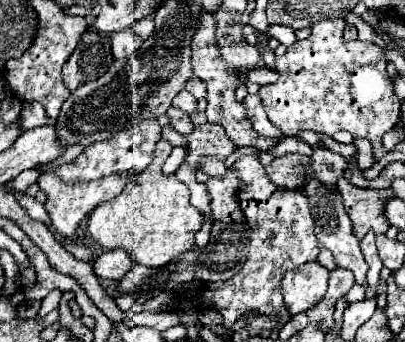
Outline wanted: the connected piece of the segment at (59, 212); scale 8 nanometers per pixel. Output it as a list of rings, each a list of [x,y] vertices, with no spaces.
[[[42,174],[38,180],[38,188],[46,194],[46,210],[50,212],[52,218],[52,226],[56,228],[58,234],[66,236],[66,238],[74,238],[80,222],[84,218],[90,216],[90,212],[102,204],[104,200],[112,200],[114,196],[118,196],[124,186],[126,186],[126,178],[130,178],[130,174],[112,174],[106,178],[100,178],[98,182],[90,182],[86,186],[64,186],[64,182],[58,182],[58,178],[54,178],[54,174]]]

